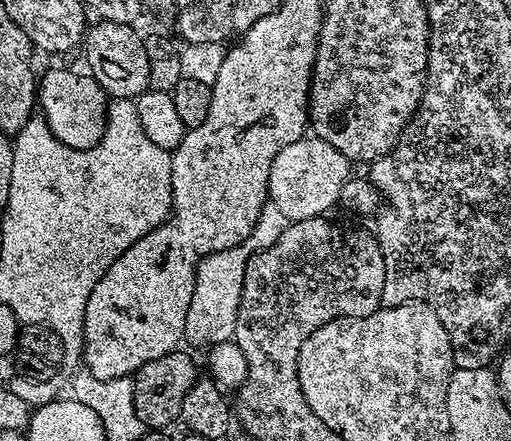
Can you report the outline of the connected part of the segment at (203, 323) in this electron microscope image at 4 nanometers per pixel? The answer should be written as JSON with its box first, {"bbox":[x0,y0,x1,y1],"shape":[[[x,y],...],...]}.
{"bbox":[184,203,289,347],"shape":[[[265,203],[260,212],[254,231],[240,245],[233,249],[223,249],[221,253],[210,253],[201,257],[196,267],[196,290],[190,299],[190,311],[186,311],[184,341],[192,345],[211,347],[235,338],[238,323],[238,303],[242,299],[242,283],[246,263],[252,254],[270,247],[282,235],[289,224],[276,207]]]}

